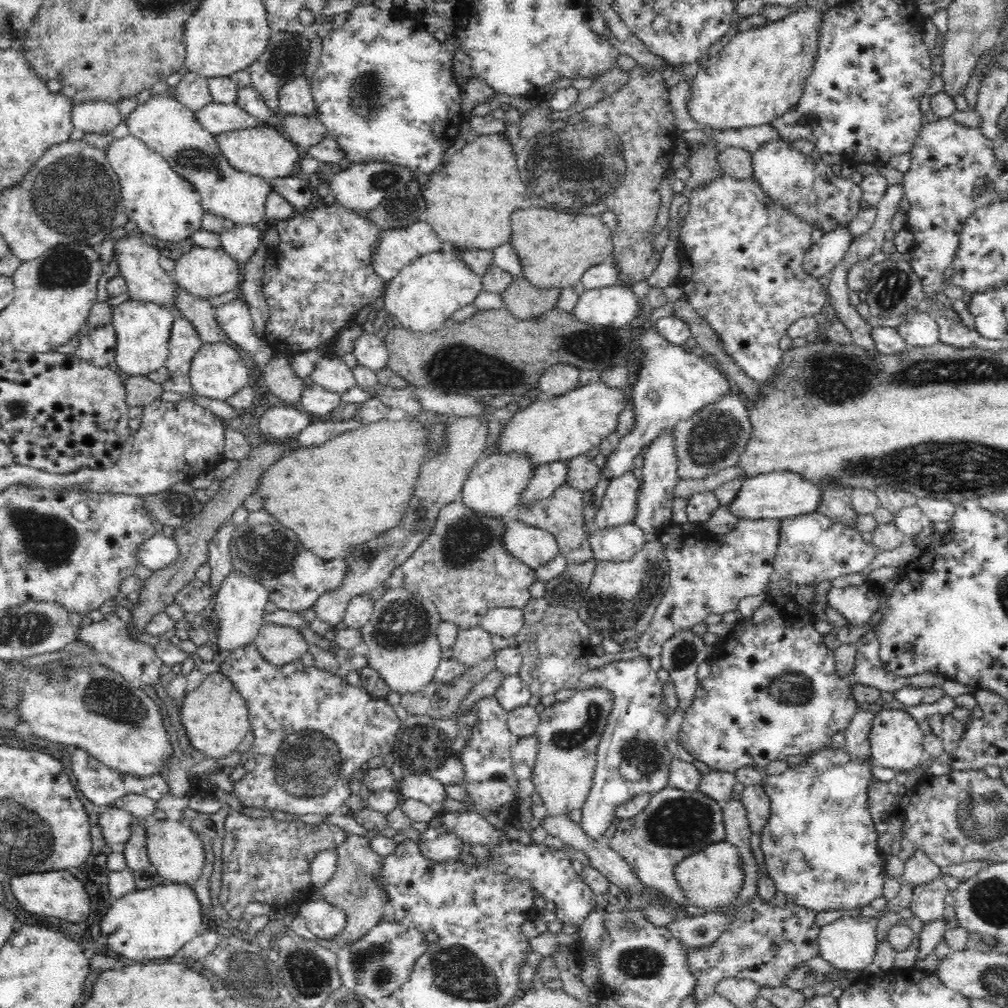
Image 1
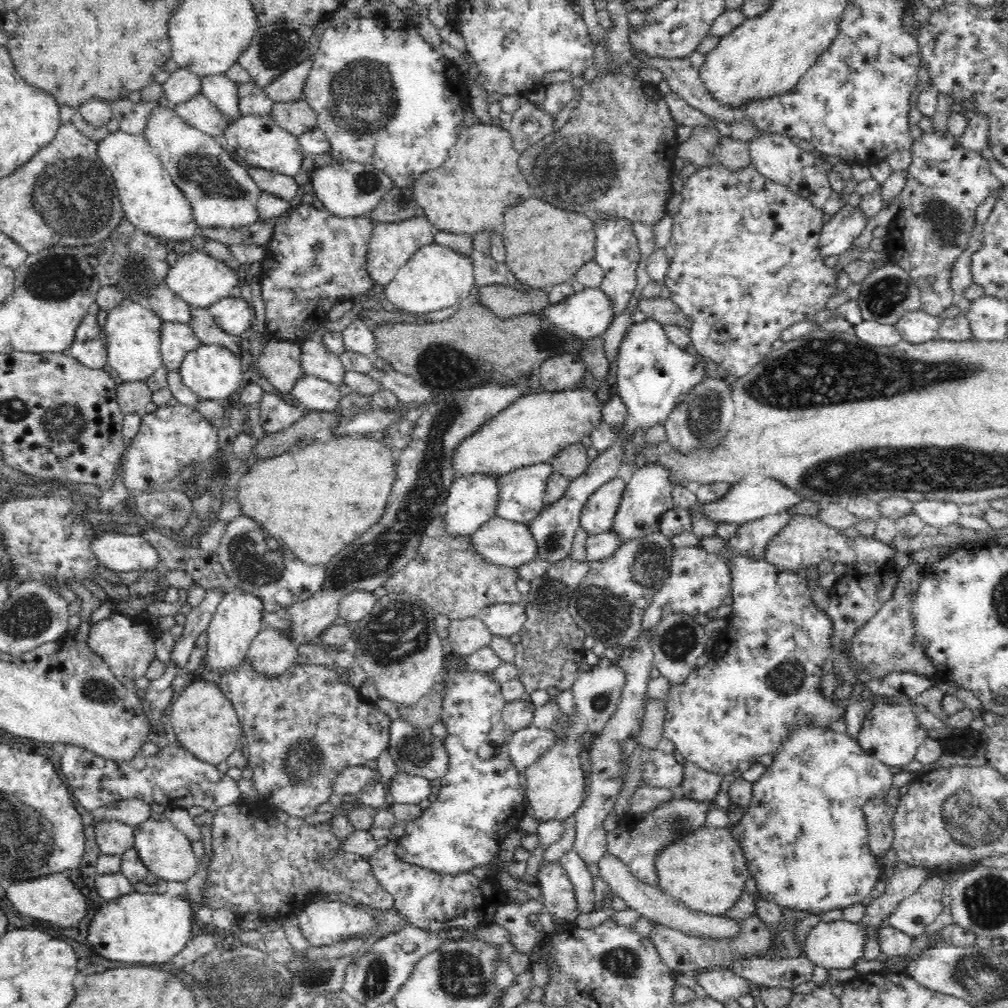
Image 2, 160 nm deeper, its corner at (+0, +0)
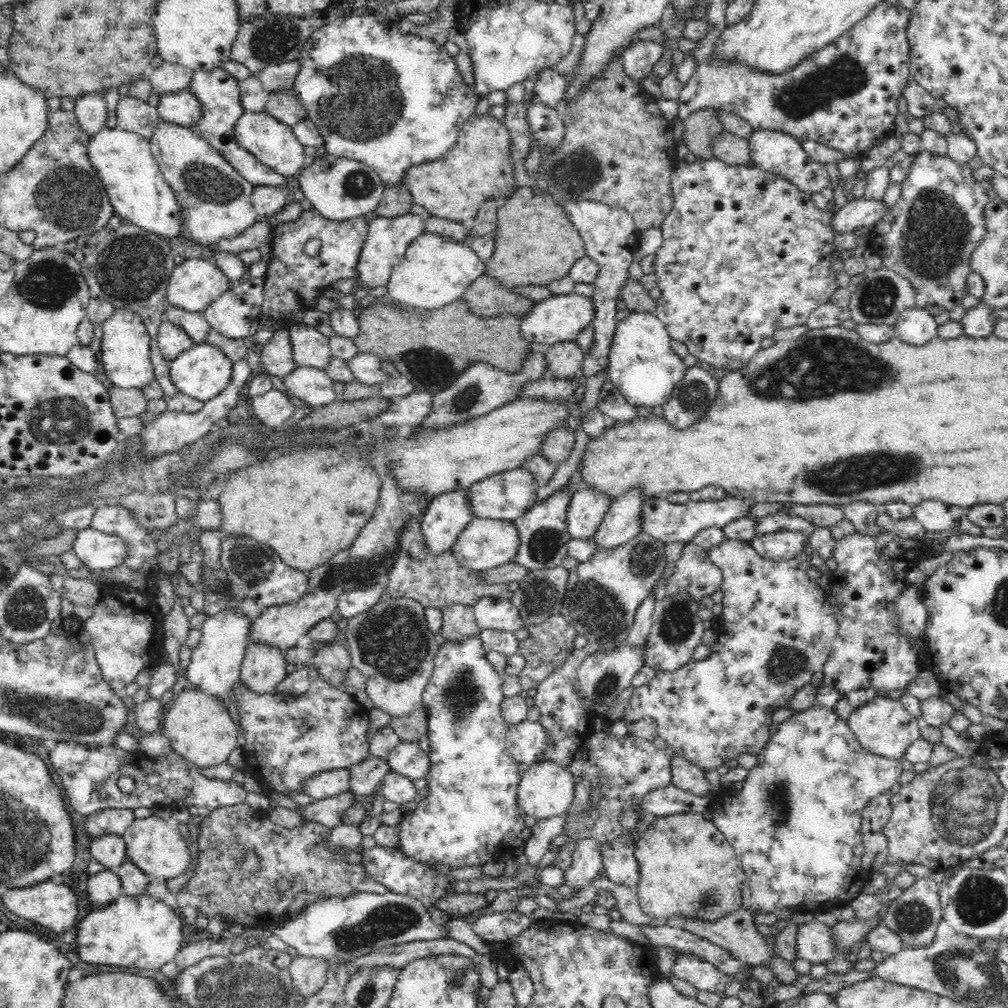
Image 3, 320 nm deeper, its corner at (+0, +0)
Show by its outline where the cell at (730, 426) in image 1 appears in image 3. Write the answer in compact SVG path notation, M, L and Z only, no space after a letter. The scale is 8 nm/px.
M699 365L688 368L684 380L678 382L672 398L663 406L666 422L676 430L686 430L698 424L710 410L711 402L718 400L718 384L719 379Z

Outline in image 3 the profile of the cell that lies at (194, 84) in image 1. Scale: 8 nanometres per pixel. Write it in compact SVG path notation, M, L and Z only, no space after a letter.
M166 61L154 70L149 82L156 94L176 94L190 88L194 74L195 72L187 67Z

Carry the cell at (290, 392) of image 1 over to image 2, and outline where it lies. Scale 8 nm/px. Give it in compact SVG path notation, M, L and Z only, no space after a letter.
M271 337L263 348L258 370L280 396L290 399L294 384L303 375L301 355L301 343L284 342Z

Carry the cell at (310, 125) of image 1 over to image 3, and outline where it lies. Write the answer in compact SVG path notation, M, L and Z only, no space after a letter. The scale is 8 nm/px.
M294 92L270 93L266 111L272 115L272 118L290 127L304 121L308 114Z

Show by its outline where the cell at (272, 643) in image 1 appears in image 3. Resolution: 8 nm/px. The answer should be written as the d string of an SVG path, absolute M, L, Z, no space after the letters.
M252 641L241 664L240 680L258 693L272 692L287 677L288 663L286 651L272 644Z

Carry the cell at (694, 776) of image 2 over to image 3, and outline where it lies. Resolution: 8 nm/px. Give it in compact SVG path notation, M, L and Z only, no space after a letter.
M680 756L672 758L672 782L674 786L695 794L696 796L710 796L710 783L703 769Z

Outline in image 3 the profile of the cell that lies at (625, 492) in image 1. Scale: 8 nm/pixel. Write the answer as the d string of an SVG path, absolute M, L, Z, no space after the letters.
M587 487L578 490L568 512L568 529L572 538L590 539L598 533L613 498L606 492Z

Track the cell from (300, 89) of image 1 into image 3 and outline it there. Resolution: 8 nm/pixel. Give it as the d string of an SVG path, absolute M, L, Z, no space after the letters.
M294 60L270 66L265 69L260 75L259 80L262 82L264 90L270 93L274 92L293 92L294 84L302 71L302 62Z

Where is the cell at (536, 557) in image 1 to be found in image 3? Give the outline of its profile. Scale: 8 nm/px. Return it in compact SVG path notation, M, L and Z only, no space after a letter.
M476 518L458 537L458 543L451 549L459 562L472 570L490 570L498 566L515 563L521 546L520 532L514 522Z

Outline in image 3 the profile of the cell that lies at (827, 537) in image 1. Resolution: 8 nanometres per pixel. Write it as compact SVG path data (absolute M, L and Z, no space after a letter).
M780 531L755 536L750 544L762 559L779 562L799 557L806 550L808 542L810 534L804 531Z

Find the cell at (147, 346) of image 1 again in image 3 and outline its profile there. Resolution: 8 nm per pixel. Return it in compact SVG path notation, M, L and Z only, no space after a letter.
M115 309L110 318L103 320L102 326L103 336L99 357L104 364L103 368L108 380L110 380L113 385L122 388L136 387L141 389L146 384L152 382L152 380L155 379L151 357L152 335L150 331L146 329L144 319L142 319L136 311L132 311L132 309Z

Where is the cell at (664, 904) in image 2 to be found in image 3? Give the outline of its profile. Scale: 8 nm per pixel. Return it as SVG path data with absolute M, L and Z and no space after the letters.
M742 906L726 916L717 918L715 921L680 915L679 917L674 917L669 924L683 928L694 934L694 936L702 938L702 940L708 940L716 946L725 948L737 960L748 963L752 967L769 966L769 968L773 968L776 977L774 984L793 985L799 978L799 974L792 966L792 962L786 961L774 952L771 952L771 944L767 941L767 937L763 936L756 929L757 924L754 923L754 914L752 914L748 907Z

